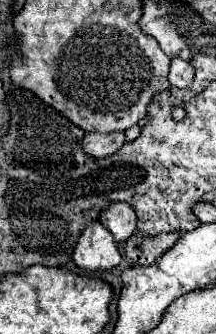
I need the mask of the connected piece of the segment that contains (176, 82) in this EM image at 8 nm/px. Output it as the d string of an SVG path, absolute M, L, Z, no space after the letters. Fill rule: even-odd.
M172 59L170 65L170 75L168 75L172 87L190 87L192 79L194 79L194 67L190 67L190 63L182 61L182 59Z

